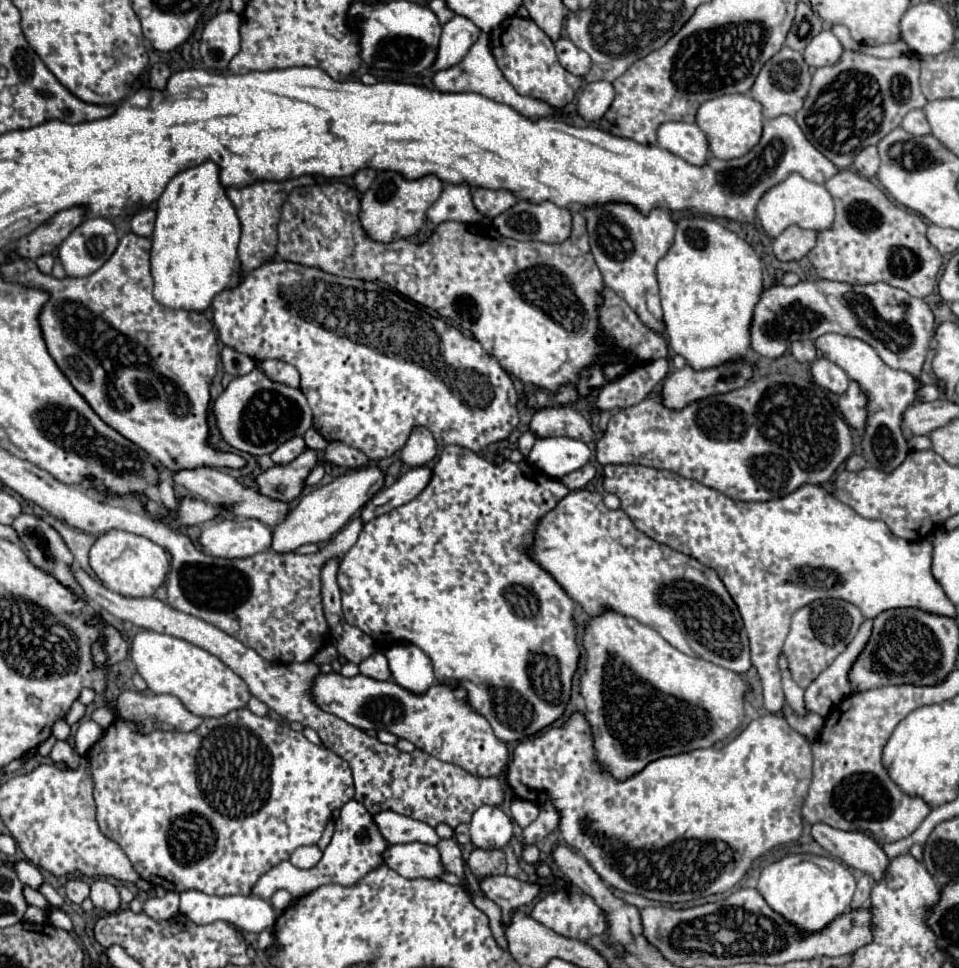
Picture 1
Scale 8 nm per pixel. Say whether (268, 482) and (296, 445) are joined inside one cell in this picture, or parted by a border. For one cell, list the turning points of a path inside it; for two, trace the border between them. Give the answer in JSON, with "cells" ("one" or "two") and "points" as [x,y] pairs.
{"cells":"two","points":[[276,465],[286,466],[289,462],[295,460],[301,452],[304,452],[306,447]]}

